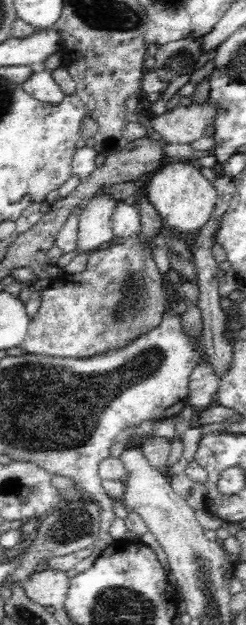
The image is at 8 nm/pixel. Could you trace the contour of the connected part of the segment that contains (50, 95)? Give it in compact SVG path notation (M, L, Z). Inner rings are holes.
M40 67L36 68L21 83L21 86L24 91L42 103L59 104L60 100L66 97L52 76L52 69L48 70L48 68L43 70L40 70Z

